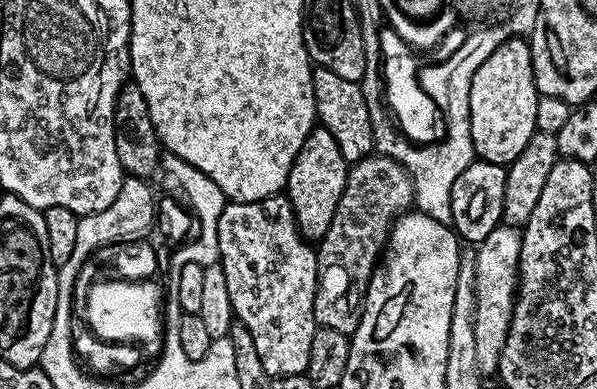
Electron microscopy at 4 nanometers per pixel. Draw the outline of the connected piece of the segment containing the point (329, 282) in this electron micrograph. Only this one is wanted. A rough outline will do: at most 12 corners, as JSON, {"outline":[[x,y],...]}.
{"outline":[[369,155],[349,168],[316,249],[314,319],[356,332],[412,177]]}

